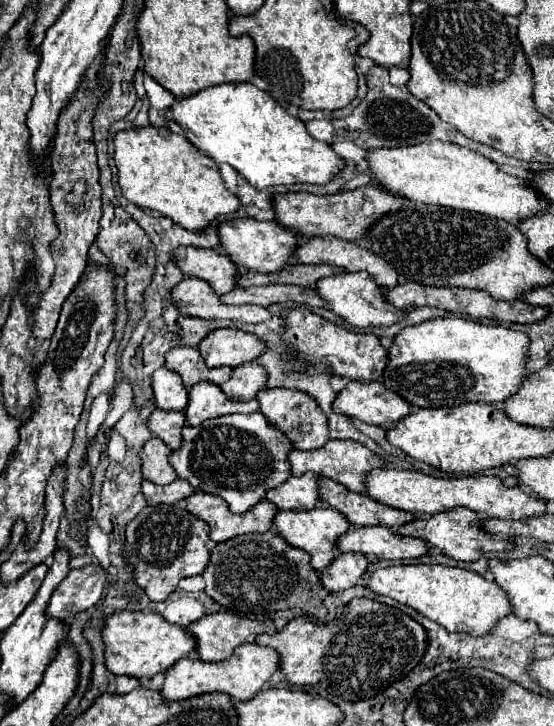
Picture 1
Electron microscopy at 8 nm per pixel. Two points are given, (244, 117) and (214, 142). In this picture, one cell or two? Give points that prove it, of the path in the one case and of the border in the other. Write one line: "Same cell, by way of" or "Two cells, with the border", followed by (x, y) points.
Same cell, by way of (223, 134)

